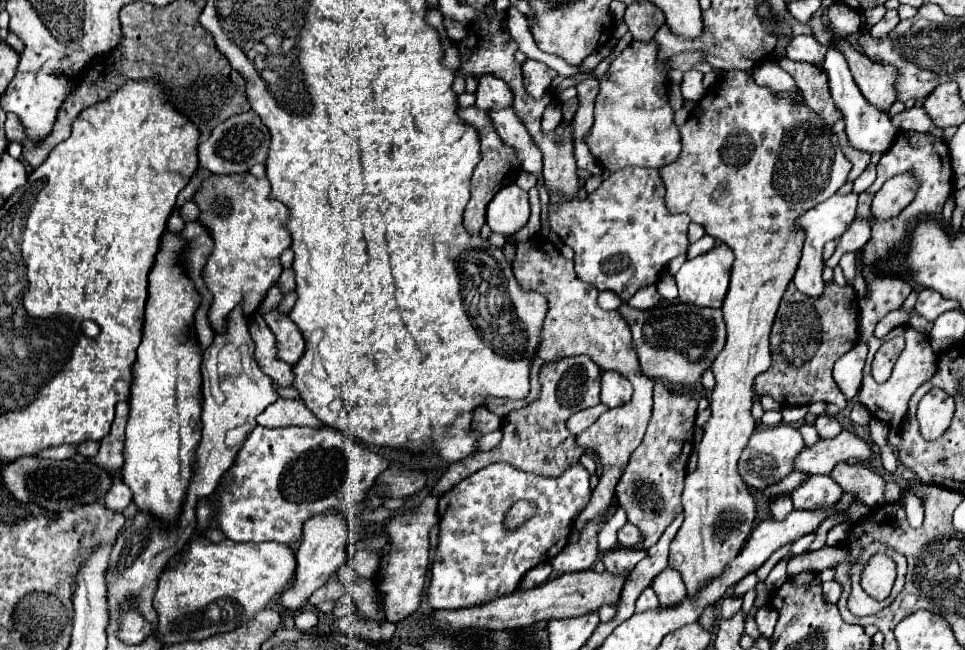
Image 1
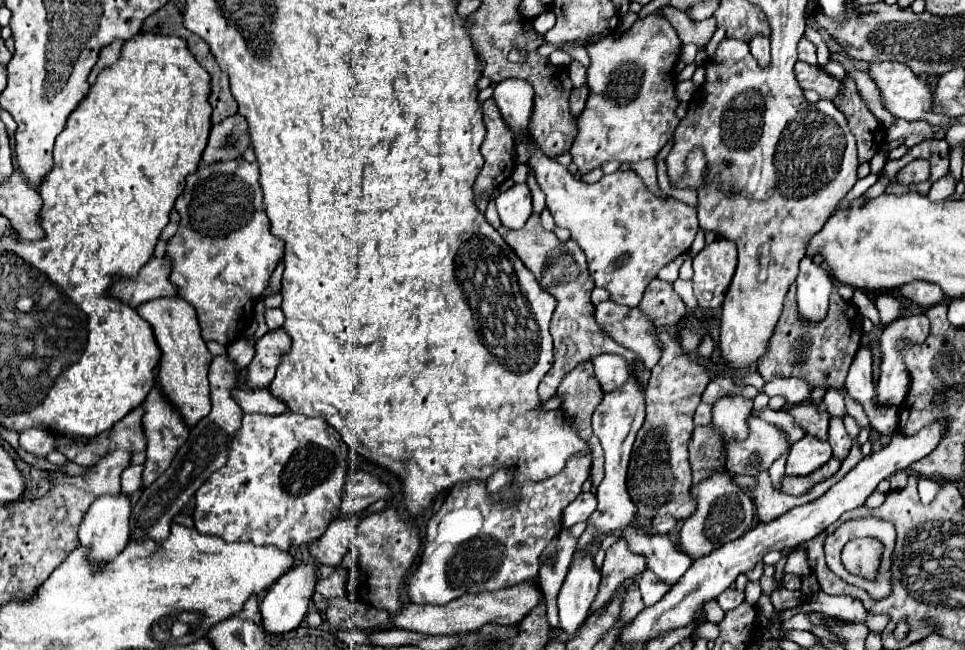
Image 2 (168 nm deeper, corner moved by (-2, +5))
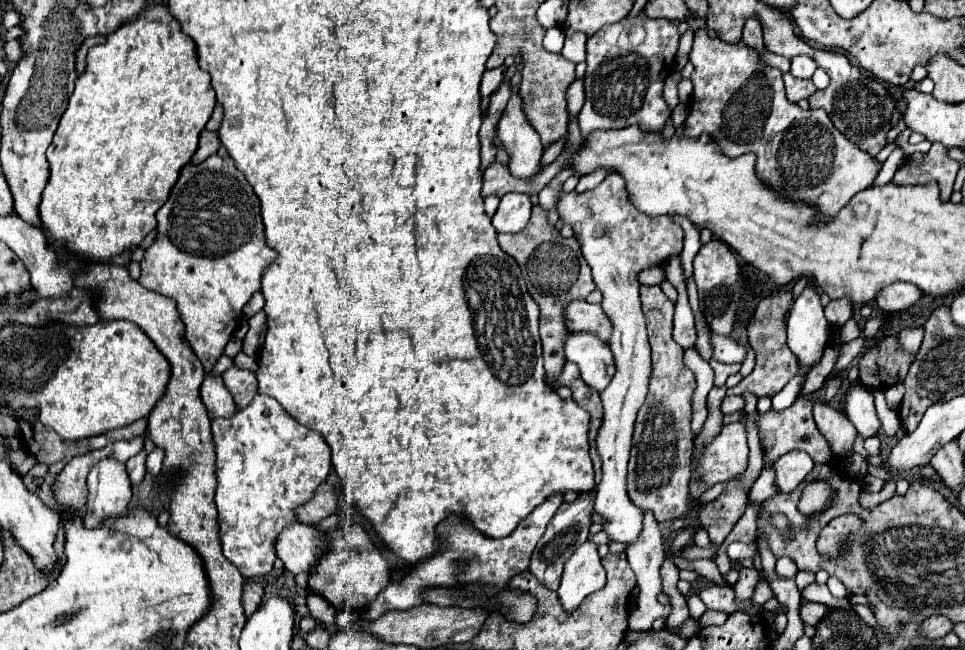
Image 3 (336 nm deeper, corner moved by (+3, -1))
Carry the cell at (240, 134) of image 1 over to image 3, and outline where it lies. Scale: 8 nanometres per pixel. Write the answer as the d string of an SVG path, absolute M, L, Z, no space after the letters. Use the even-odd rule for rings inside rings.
M201 131L201 135L199 135L199 147L197 147L197 151L195 151L195 155L193 155L191 163L195 165L195 163L205 161L209 155L217 153L217 149L219 149L219 147L221 147L221 143L219 143L217 133L211 133L211 131Z

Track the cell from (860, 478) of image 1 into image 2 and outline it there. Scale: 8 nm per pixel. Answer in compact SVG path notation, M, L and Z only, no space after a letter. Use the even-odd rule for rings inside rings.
M832 417L830 421L830 435L828 435L828 441L832 445L832 451L834 451L834 457L836 459L846 459L848 457L848 451L850 451L850 437L844 429L844 423L840 417Z

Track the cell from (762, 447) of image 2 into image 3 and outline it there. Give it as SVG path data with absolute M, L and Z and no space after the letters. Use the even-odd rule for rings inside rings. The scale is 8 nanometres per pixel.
M741 421L725 425L697 457L697 467L693 469L693 479L689 483L691 497L697 499L715 483L723 483L733 475L743 473L747 469L747 461L749 447L745 425Z

